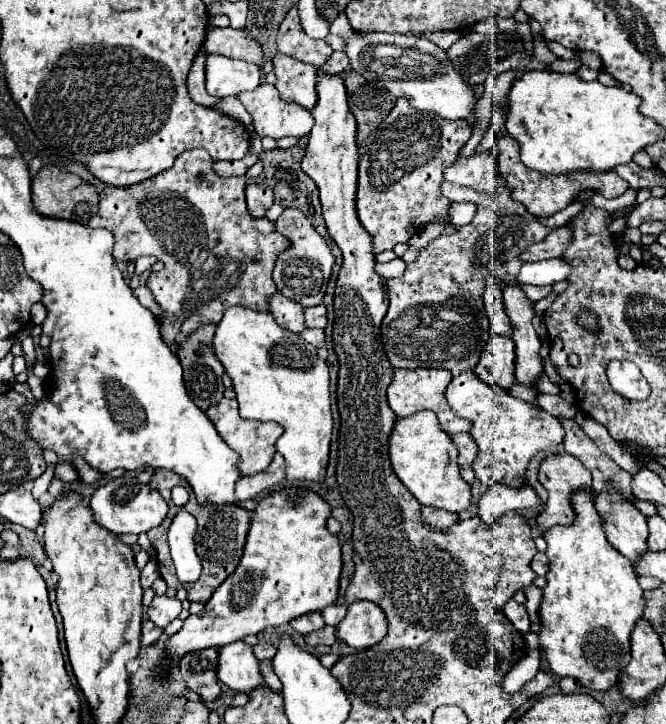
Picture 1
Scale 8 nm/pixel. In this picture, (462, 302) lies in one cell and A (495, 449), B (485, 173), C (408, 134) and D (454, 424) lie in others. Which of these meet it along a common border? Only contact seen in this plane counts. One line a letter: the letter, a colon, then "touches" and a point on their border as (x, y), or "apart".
A: touches (463, 371)
B: touches (473, 187)
C: touches (443, 193)
D: touches (427, 367)

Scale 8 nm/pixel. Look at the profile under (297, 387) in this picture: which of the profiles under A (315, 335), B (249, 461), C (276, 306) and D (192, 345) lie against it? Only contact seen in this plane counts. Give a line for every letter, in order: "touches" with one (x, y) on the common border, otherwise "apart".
A: touches (307, 342)
B: touches (261, 422)
C: touches (282, 326)
D: touches (215, 351)

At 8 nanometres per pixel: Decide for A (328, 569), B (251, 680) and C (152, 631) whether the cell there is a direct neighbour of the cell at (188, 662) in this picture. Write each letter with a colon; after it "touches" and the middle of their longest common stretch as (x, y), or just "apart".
A: touches (191, 652)
B: touches (216, 667)
C: apart

